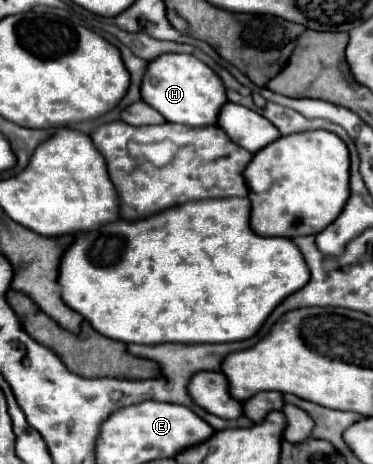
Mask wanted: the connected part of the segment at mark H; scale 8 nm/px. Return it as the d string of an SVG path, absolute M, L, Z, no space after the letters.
M162 54L156 62L148 62L140 94L144 102L164 114L166 122L186 124L192 128L216 124L218 112L226 102L222 80L202 60L190 54Z

